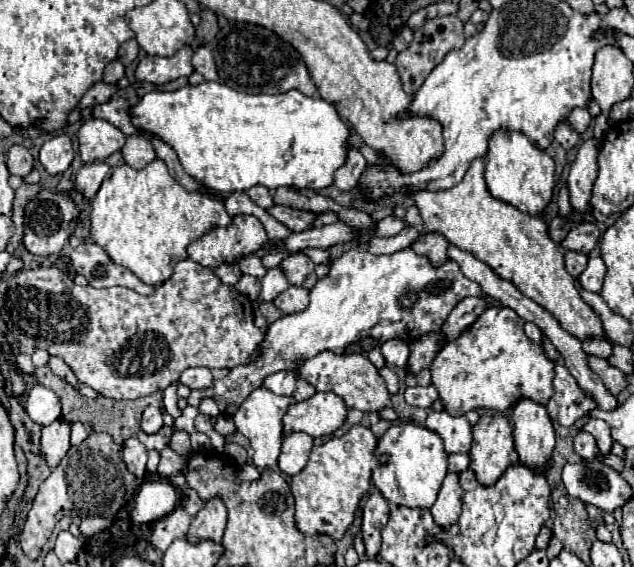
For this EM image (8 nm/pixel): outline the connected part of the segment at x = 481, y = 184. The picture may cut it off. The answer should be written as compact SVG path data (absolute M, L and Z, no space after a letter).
M475 159L457 187L443 191L411 191L409 195L423 217L425 231L443 233L451 245L473 253L499 277L517 285L525 297L545 307L571 335L579 339L603 335L597 313L581 299L573 277L565 271L563 251L549 239L545 221L495 199L483 175L485 159Z

